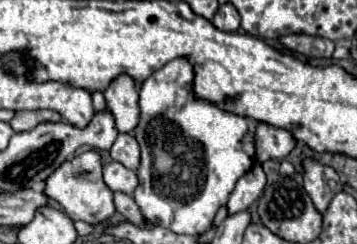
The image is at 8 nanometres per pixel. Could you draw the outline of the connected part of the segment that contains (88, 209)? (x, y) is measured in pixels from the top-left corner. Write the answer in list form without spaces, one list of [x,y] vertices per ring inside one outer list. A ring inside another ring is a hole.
[[[86,151],[72,155],[66,159],[48,179],[46,179],[46,189],[44,195],[48,199],[54,199],[60,209],[70,217],[70,219],[82,219],[90,225],[102,223],[104,219],[110,219],[114,215],[114,203],[112,203],[112,191],[102,179],[102,157],[98,151]]]

